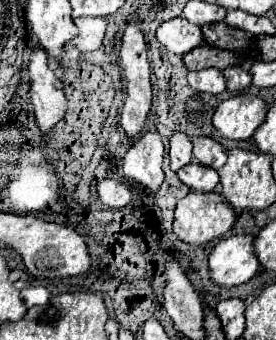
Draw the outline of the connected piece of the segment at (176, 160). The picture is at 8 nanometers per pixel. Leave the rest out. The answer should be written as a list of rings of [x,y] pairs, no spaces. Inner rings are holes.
[[[175,132],[171,136],[169,142],[169,158],[171,158],[171,170],[177,172],[181,166],[185,166],[187,162],[193,160],[193,146],[191,146],[191,138],[183,132]]]

